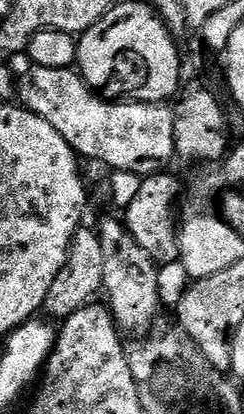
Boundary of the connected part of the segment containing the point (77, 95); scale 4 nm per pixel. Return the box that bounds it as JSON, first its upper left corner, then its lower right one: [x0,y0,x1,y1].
[16,65,175,176]

